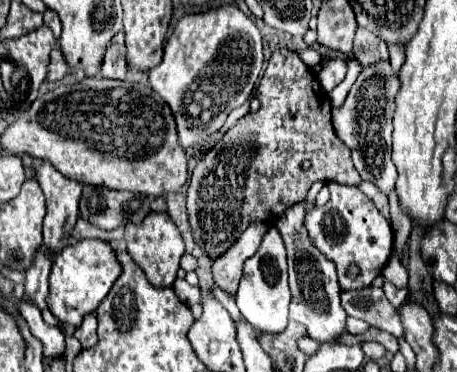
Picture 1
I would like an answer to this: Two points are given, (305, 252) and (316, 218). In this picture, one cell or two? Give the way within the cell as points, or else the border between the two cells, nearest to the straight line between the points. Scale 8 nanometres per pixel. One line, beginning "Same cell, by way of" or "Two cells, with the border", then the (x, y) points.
Two cells, with the border (310, 208), (305, 217), (305, 227), (308, 231), (308, 236), (312, 239), (315, 247), (323, 255), (326, 255), (327, 259), (334, 262), (338, 275)

